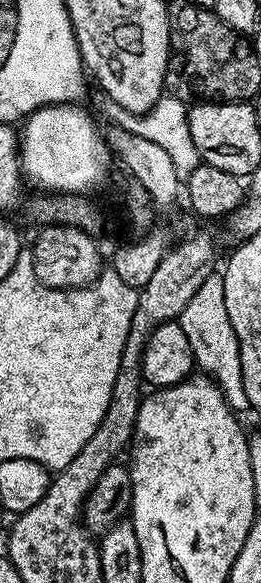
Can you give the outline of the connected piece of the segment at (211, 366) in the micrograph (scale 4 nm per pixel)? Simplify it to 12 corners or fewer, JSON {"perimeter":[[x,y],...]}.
{"perimeter":[[209,274],[177,321],[194,363],[239,400],[238,341],[224,275]]}

